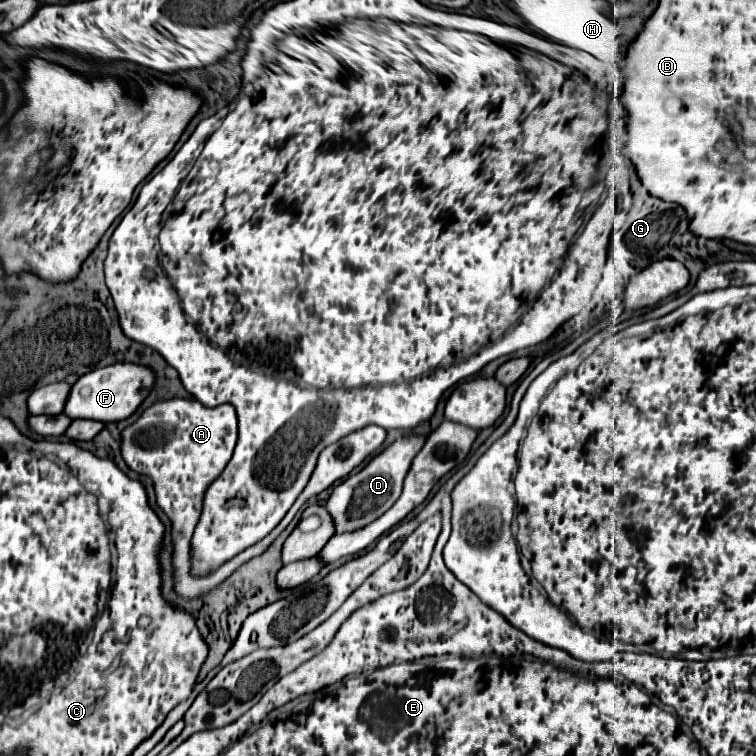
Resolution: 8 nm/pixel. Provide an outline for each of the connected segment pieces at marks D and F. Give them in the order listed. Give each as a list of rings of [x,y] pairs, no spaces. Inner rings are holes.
[[[404,435],[404,437],[396,439],[382,453],[372,457],[360,473],[346,477],[334,489],[334,493],[330,495],[330,499],[326,503],[326,509],[334,517],[336,533],[348,533],[348,531],[366,527],[368,523],[372,523],[374,519],[384,515],[396,503],[396,499],[402,493],[402,483],[404,483],[406,473],[410,471],[412,459],[418,455],[424,441],[426,441],[424,435]]]
[[[114,363],[102,369],[90,371],[88,375],[82,375],[72,385],[64,413],[72,419],[96,419],[104,423],[124,421],[148,397],[150,389],[154,387],[154,381],[156,381],[156,373],[150,367],[134,365],[134,363]]]

